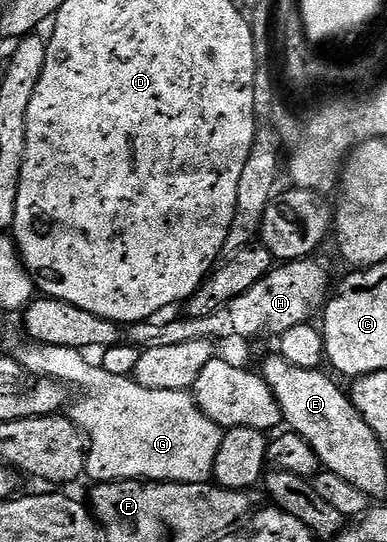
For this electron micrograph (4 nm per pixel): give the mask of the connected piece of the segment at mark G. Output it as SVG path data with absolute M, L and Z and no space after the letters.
M28 342L28 347L23 347L17 351L19 364L32 376L42 377L44 379L59 379L62 383L70 385L72 388L80 387L87 396L70 404L69 417L83 432L87 444L87 469L86 478L95 483L108 483L114 479L145 479L148 481L162 481L165 483L205 483L212 478L215 470L215 462L217 461L217 449L221 449L221 441L223 440L224 428L218 427L213 421L209 421L209 417L205 417L205 413L201 413L201 409L195 404L195 396L191 391L174 391L173 389L145 389L141 385L137 385L126 375L114 375L109 373L98 362L90 363L86 359L87 355L77 348L61 348L50 347L48 344Z

